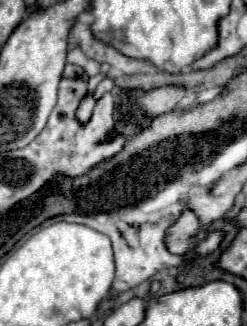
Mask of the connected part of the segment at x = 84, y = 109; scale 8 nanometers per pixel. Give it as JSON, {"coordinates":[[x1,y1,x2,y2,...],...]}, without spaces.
{"coordinates":[[88,95,80,105,78,105,78,111,76,111,76,119,80,121,80,123,86,123,86,121,90,121,90,117,92,117,92,109,94,109,94,97,92,95]]}

